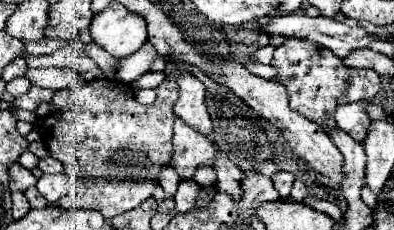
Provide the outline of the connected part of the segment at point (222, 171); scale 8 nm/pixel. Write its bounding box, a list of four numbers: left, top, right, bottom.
[214,148,242,200]

